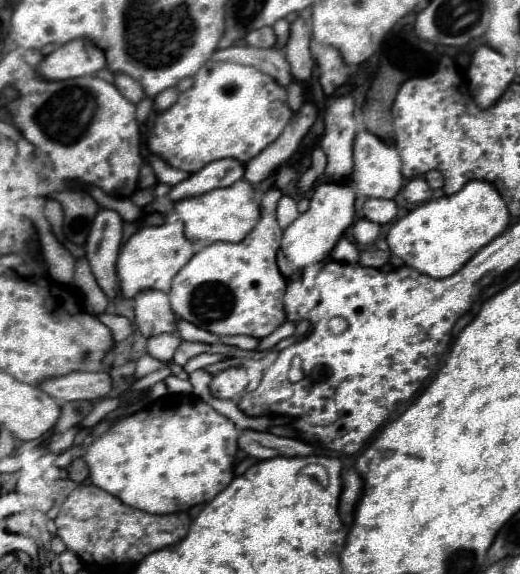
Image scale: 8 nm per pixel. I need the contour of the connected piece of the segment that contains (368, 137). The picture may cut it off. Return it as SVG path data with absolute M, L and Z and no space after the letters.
M359 131L353 143L353 161L355 161L355 189L365 195L365 197L379 197L379 199L393 199L401 185L403 185L403 175L401 175L401 157L399 153L383 143L377 135L369 131Z

